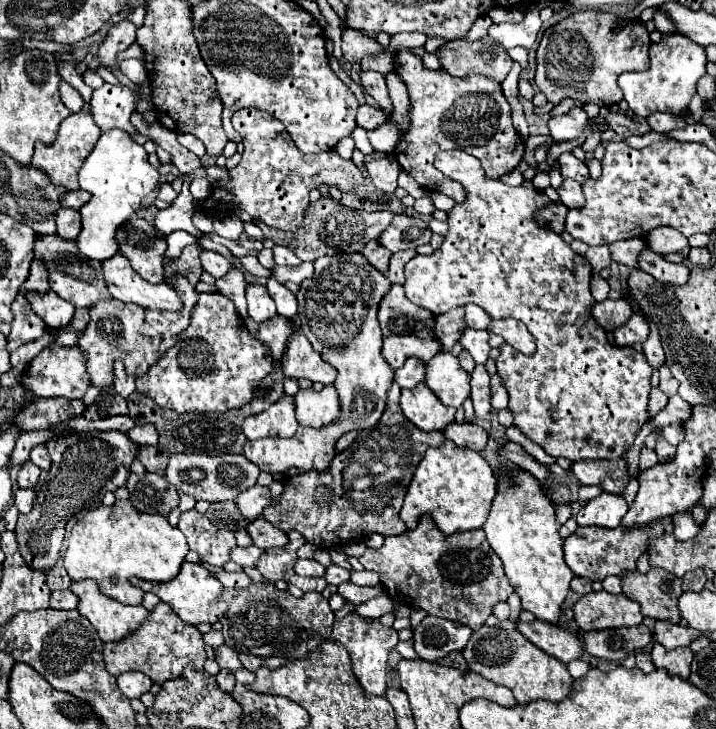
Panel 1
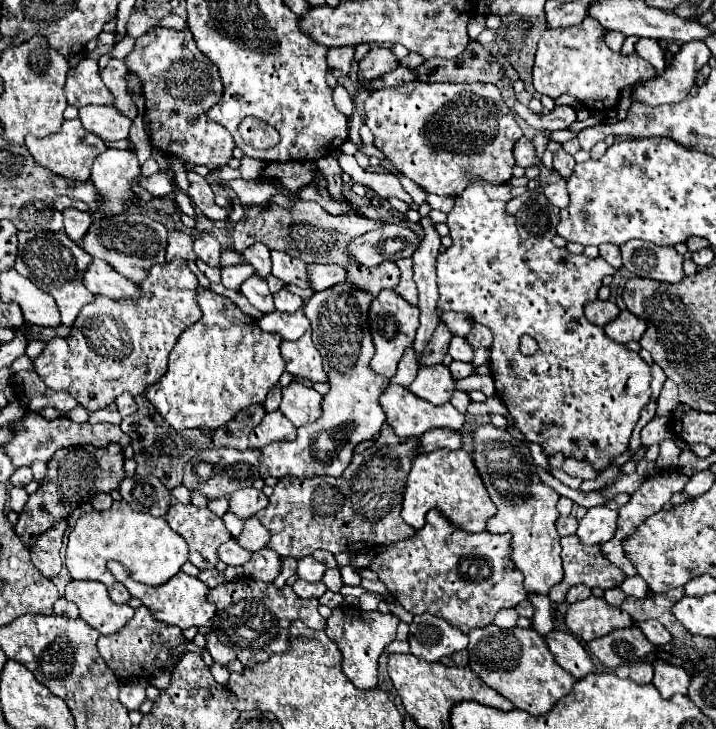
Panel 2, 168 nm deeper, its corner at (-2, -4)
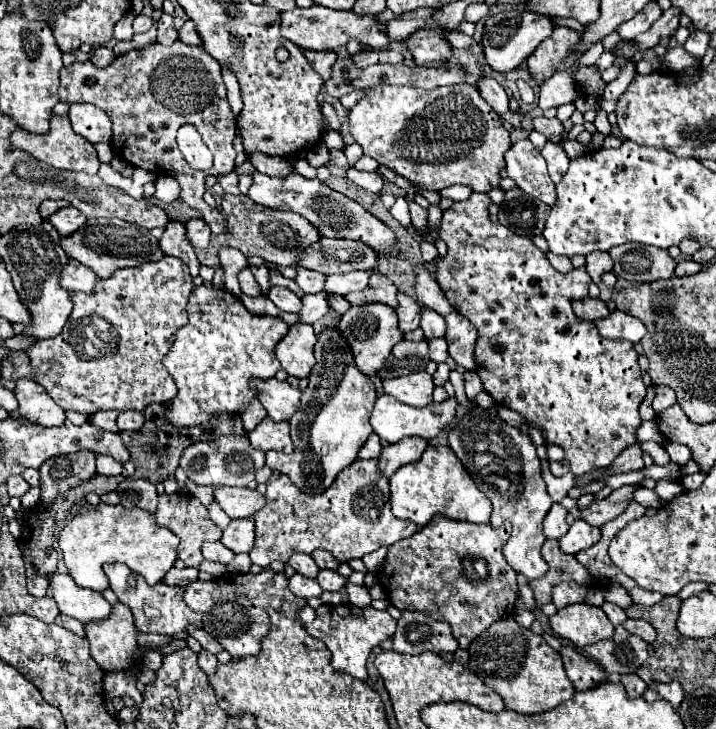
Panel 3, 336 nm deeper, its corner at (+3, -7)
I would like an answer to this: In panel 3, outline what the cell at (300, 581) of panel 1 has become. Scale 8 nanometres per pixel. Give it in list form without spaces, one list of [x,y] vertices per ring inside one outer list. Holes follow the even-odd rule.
[[[294,574],[290,578],[290,590],[298,598],[312,598],[312,596],[320,596],[322,594],[322,588],[320,588],[320,584],[316,580],[304,578],[300,574]]]

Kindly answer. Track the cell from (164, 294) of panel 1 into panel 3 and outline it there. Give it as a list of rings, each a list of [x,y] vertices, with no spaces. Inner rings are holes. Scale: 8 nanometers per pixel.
[[[70,260],[66,264],[66,268],[62,268],[62,276],[60,276],[60,284],[66,290],[70,290],[70,292],[80,290],[80,292],[86,292],[86,294],[94,292],[98,280],[100,278],[90,268],[80,264],[78,260]]]

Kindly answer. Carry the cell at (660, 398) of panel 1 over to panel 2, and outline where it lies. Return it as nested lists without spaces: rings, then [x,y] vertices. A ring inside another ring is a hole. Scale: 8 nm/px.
[[[653,417],[641,431],[641,447],[651,447],[653,443],[661,443],[673,437],[669,417]]]

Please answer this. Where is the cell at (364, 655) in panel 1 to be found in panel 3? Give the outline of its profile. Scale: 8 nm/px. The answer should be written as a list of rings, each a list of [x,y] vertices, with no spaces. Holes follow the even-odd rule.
[[[322,604],[316,610],[316,620],[306,626],[308,634],[322,640],[328,650],[332,652],[332,668],[344,674],[350,674],[356,680],[366,680],[366,660],[374,646],[378,646],[382,640],[390,638],[396,632],[396,620],[384,612],[368,608],[356,608],[352,604],[338,604],[338,606],[326,606]]]

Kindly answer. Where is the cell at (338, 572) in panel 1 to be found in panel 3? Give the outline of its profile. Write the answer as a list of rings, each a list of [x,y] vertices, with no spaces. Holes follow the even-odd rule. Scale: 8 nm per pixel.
[[[320,570],[316,580],[322,586],[322,590],[338,590],[346,584],[346,578],[342,578],[336,570]]]

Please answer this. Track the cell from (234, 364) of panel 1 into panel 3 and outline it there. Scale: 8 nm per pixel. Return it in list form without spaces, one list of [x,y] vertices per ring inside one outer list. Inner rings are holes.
[[[194,286],[188,300],[188,316],[190,316],[188,324],[176,332],[170,352],[162,358],[164,368],[174,378],[178,388],[178,394],[166,402],[164,420],[176,428],[194,428],[194,426],[208,424],[220,412],[240,414],[252,400],[258,398],[258,394],[250,388],[250,382],[252,380],[266,382],[274,378],[276,372],[280,370],[280,362],[274,358],[274,346],[288,332],[286,322],[272,316],[250,314],[234,294],[222,288]]]

